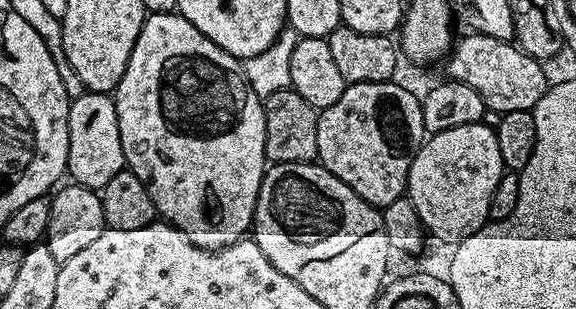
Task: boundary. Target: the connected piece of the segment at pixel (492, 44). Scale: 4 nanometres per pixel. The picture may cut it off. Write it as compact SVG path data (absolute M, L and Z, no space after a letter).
M473 32L459 37L455 41L449 55L449 77L455 82L468 84L468 88L476 88L488 109L507 114L521 110L533 111L535 104L544 96L548 88L546 70L539 59L528 56L518 49L513 41L496 40L487 34Z

